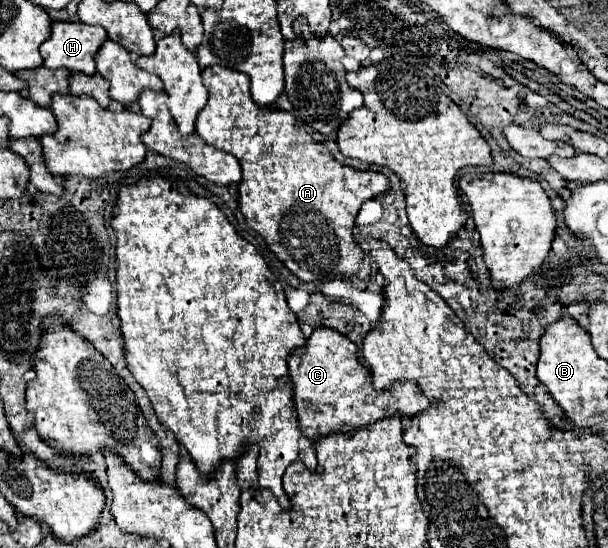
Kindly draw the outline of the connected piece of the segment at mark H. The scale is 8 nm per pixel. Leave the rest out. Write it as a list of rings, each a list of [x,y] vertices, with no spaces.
[[[52,22],[52,36],[42,42],[40,54],[44,58],[44,66],[50,70],[66,68],[70,72],[96,74],[96,54],[102,44],[108,40],[108,34],[102,26],[88,26],[84,22]]]

